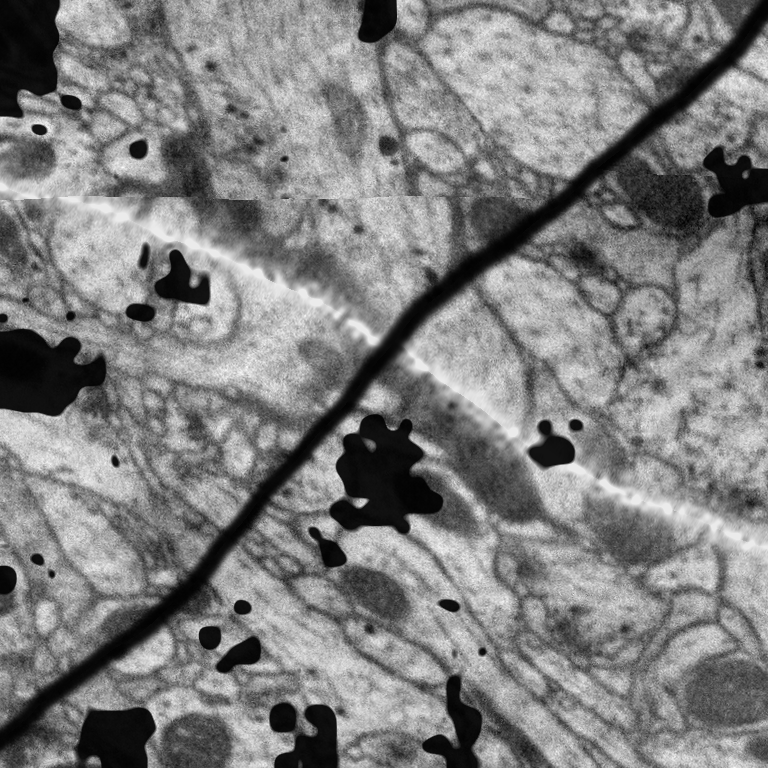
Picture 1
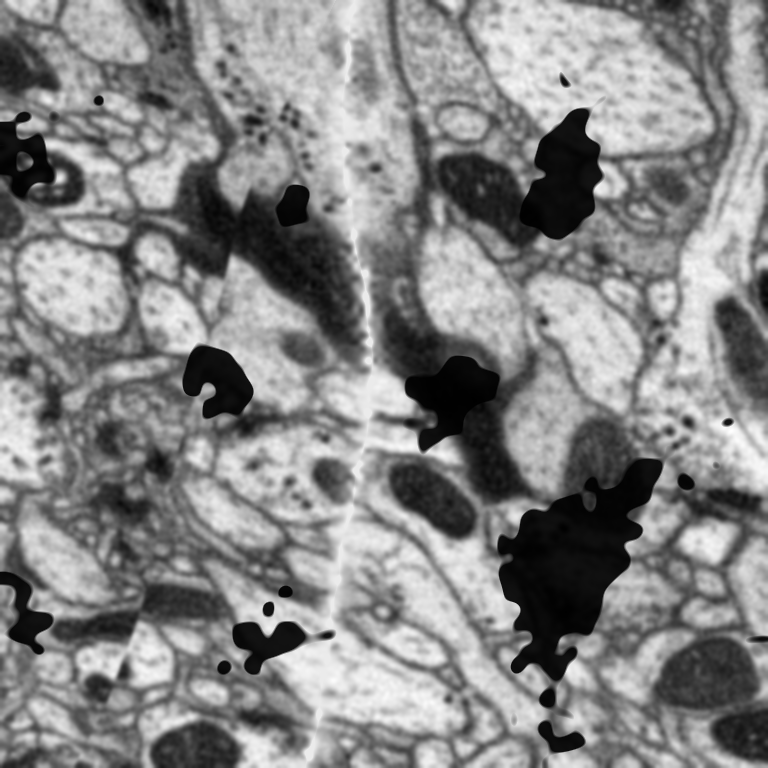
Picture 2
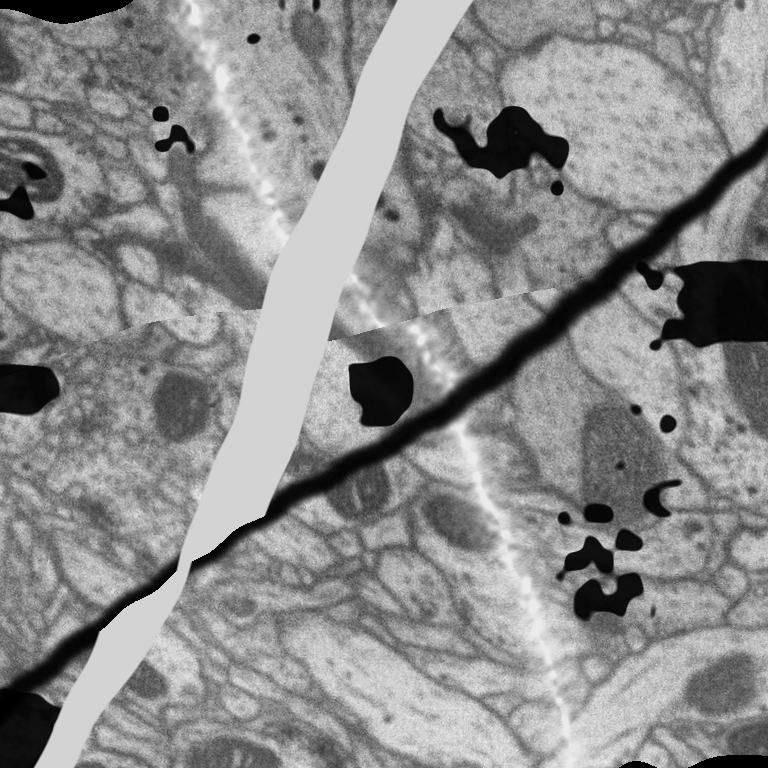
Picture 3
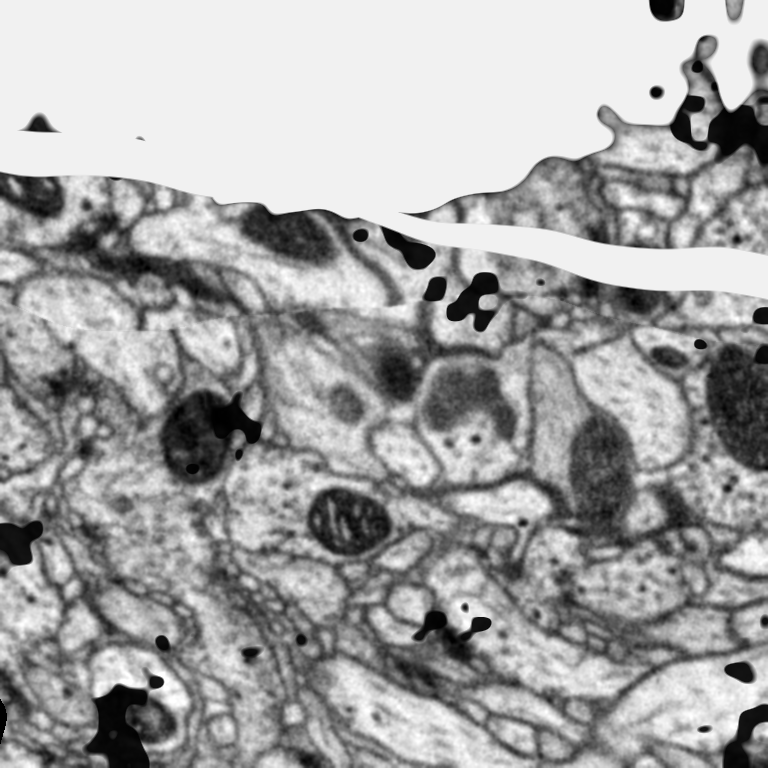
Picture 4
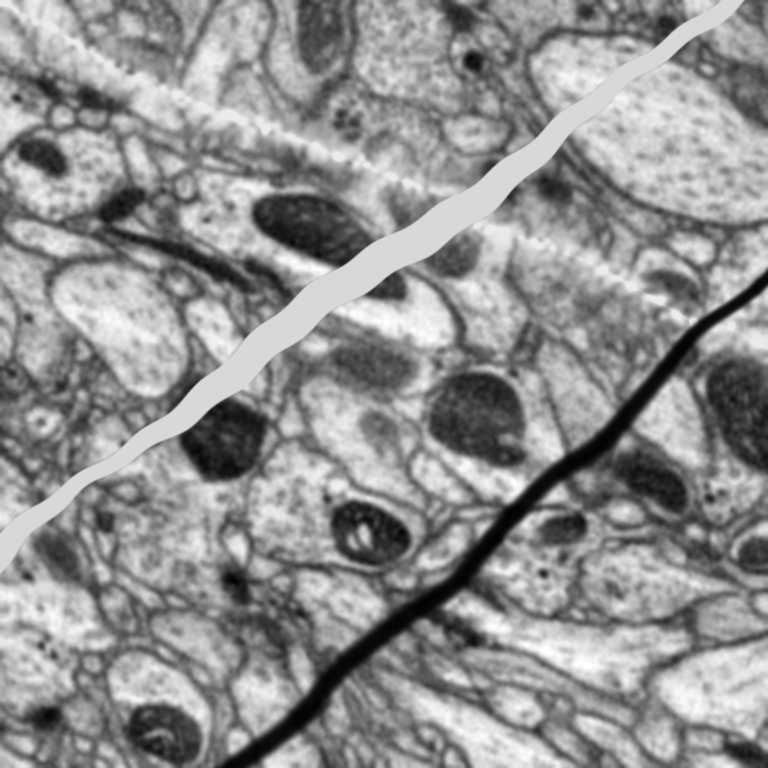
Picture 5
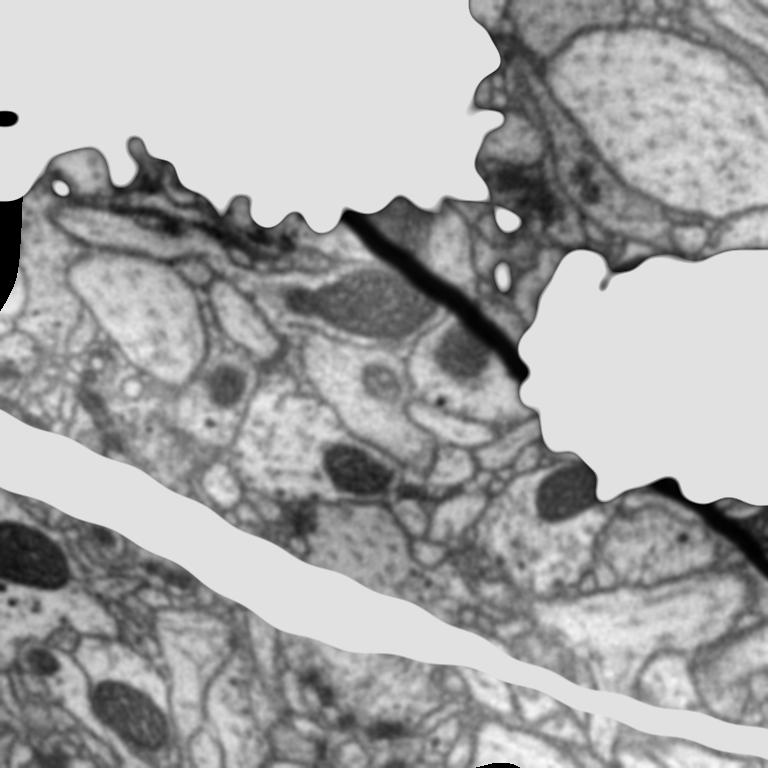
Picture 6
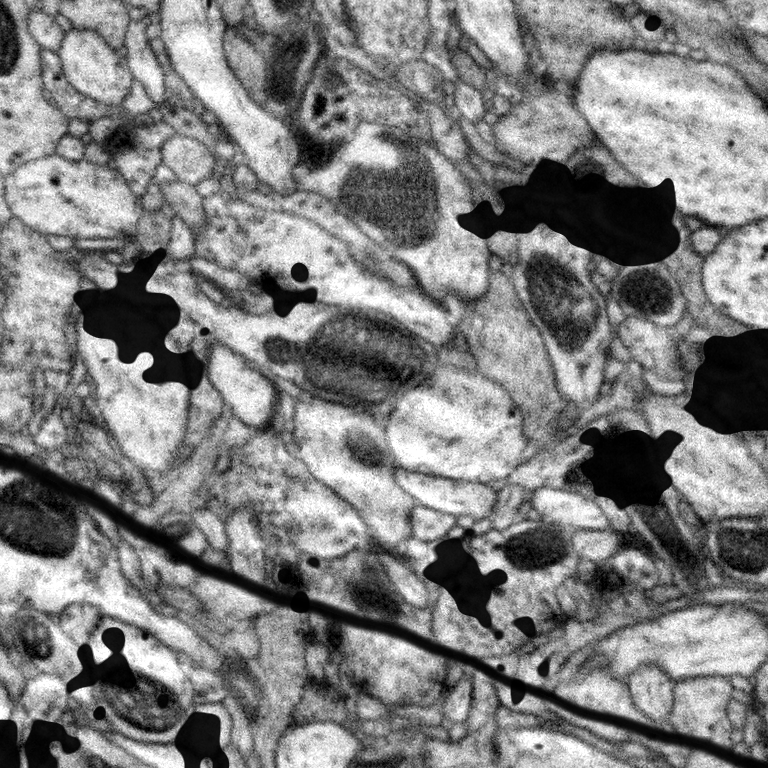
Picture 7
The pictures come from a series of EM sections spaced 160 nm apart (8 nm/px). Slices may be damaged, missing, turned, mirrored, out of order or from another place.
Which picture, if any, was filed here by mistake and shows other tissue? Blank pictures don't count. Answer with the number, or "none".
none

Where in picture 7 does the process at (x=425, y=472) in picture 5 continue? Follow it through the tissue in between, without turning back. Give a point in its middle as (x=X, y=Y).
(x=453, y=498)

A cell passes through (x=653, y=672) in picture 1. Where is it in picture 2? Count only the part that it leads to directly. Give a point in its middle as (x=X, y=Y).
(x=697, y=614)

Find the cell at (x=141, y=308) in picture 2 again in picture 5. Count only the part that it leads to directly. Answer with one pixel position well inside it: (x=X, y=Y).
(x=209, y=319)

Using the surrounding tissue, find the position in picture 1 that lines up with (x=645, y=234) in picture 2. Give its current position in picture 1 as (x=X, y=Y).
(x=638, y=239)

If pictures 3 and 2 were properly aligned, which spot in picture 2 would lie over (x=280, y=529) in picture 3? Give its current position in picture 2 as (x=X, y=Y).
(x=258, y=530)

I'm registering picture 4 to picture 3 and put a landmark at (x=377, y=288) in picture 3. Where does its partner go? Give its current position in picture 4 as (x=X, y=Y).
(x=339, y=264)

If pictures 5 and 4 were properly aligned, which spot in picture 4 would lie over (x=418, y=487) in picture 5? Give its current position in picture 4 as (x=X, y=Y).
(x=398, y=480)

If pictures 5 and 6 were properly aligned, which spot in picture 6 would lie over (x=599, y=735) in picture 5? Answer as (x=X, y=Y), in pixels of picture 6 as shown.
(x=595, y=737)

